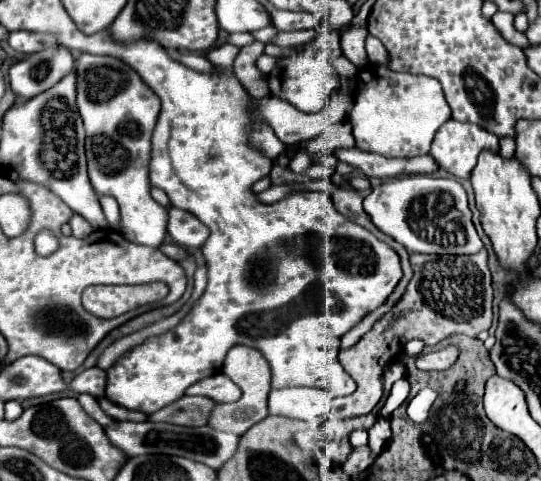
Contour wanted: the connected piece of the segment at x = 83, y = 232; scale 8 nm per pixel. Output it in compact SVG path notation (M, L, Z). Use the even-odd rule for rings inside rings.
M72 215L70 227L72 227L72 235L78 237L78 239L84 239L84 237L88 237L94 231L92 225L88 225L88 221L84 221L80 215Z

